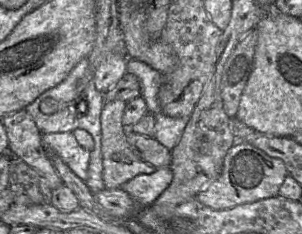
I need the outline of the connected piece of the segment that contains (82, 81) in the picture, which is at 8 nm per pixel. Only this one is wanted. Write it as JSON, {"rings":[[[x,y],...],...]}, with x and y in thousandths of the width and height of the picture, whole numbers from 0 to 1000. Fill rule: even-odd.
{"rings":[[[275,252],[252,274],[202,355],[139,397],[116,432],[86,453],[79,470],[106,500],[126,551],[142,573],[242,568],[248,551],[265,547],[305,577],[315,620],[298,658],[285,786],[311,829],[351,803],[341,778],[338,568],[331,526],[334,479],[351,440],[344,397],[325,389],[315,372],[308,325],[291,252]],[[159,419],[175,419],[195,440],[195,466],[179,487],[146,487],[132,470],[136,436]]]}

